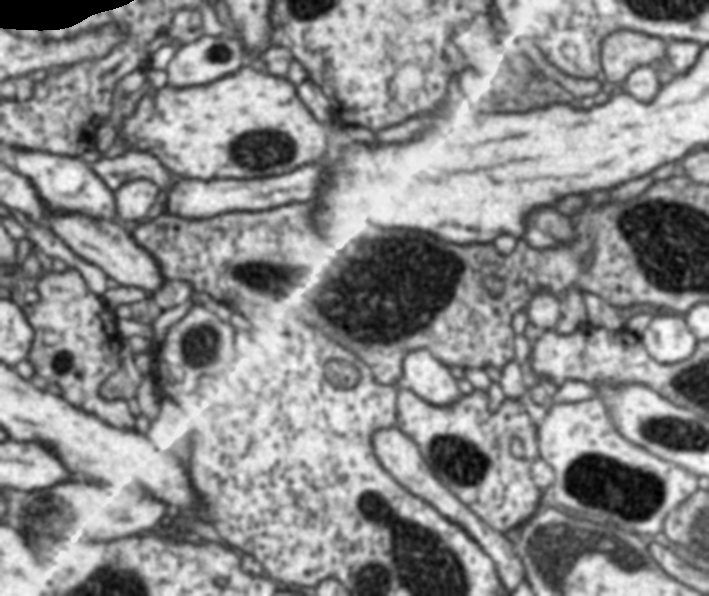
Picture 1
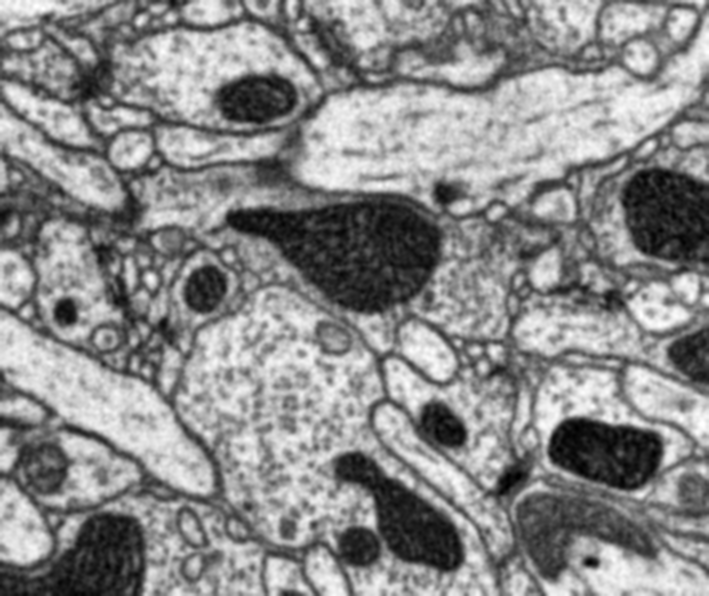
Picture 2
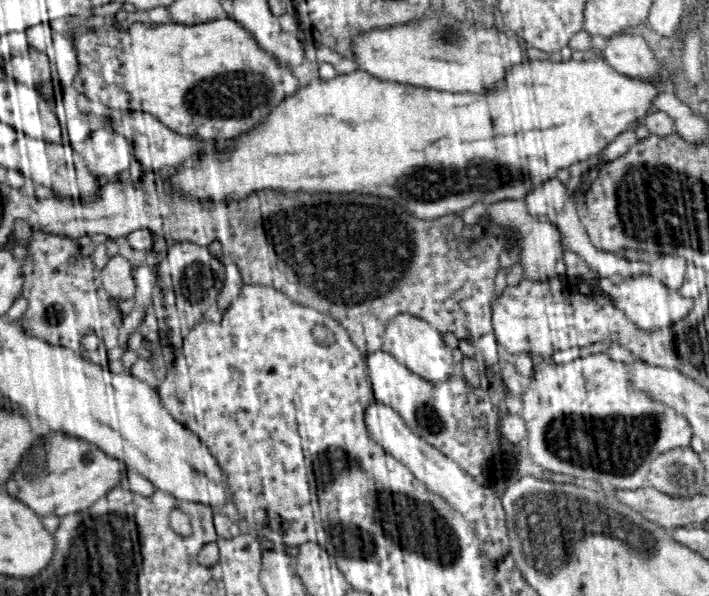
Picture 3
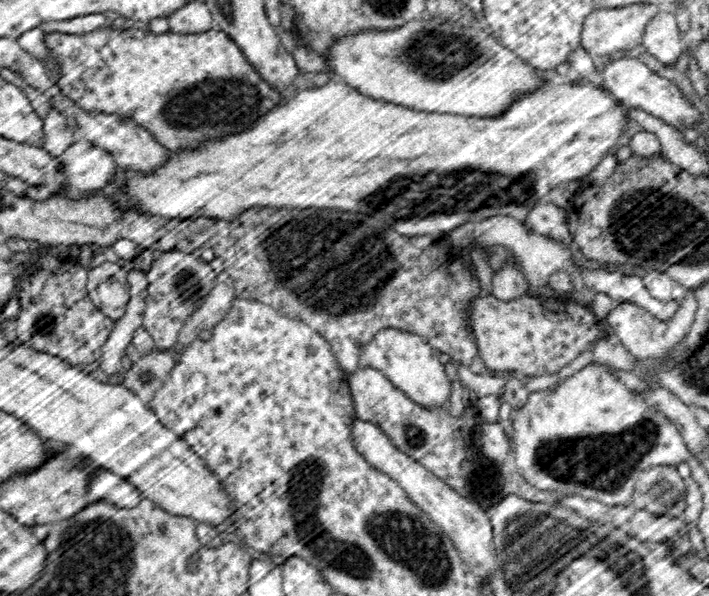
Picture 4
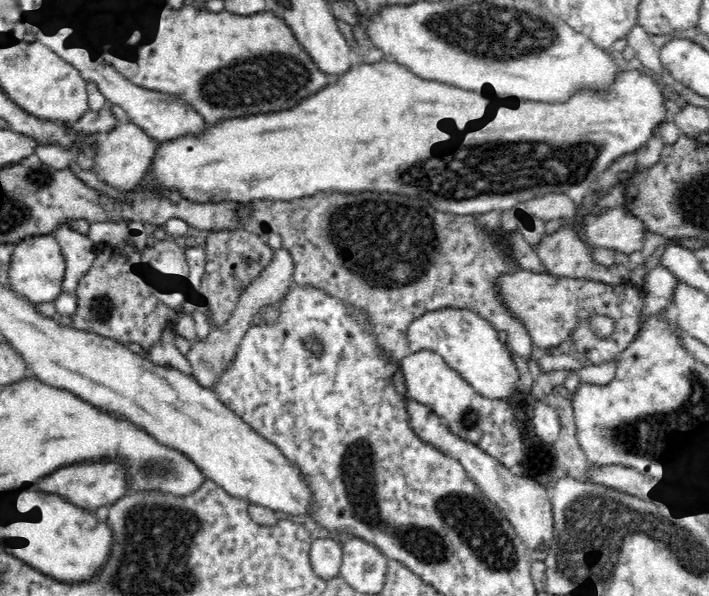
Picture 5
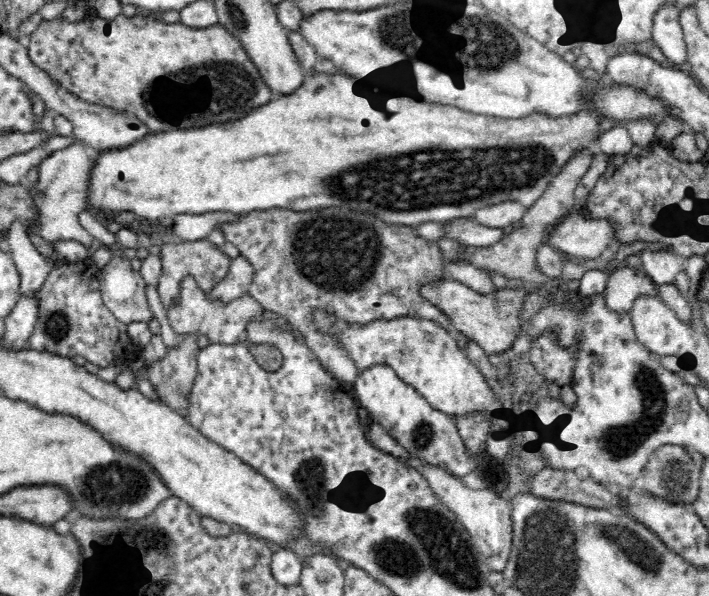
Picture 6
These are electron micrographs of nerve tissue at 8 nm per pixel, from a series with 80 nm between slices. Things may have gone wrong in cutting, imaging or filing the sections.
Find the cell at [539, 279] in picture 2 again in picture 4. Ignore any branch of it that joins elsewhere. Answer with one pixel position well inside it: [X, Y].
[535, 256]

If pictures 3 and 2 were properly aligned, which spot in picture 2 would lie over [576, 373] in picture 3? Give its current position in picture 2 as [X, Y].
[587, 384]

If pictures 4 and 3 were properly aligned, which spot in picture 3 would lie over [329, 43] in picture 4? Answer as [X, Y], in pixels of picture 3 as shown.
[335, 31]

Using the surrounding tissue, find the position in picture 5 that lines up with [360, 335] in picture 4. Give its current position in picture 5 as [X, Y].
[416, 313]

